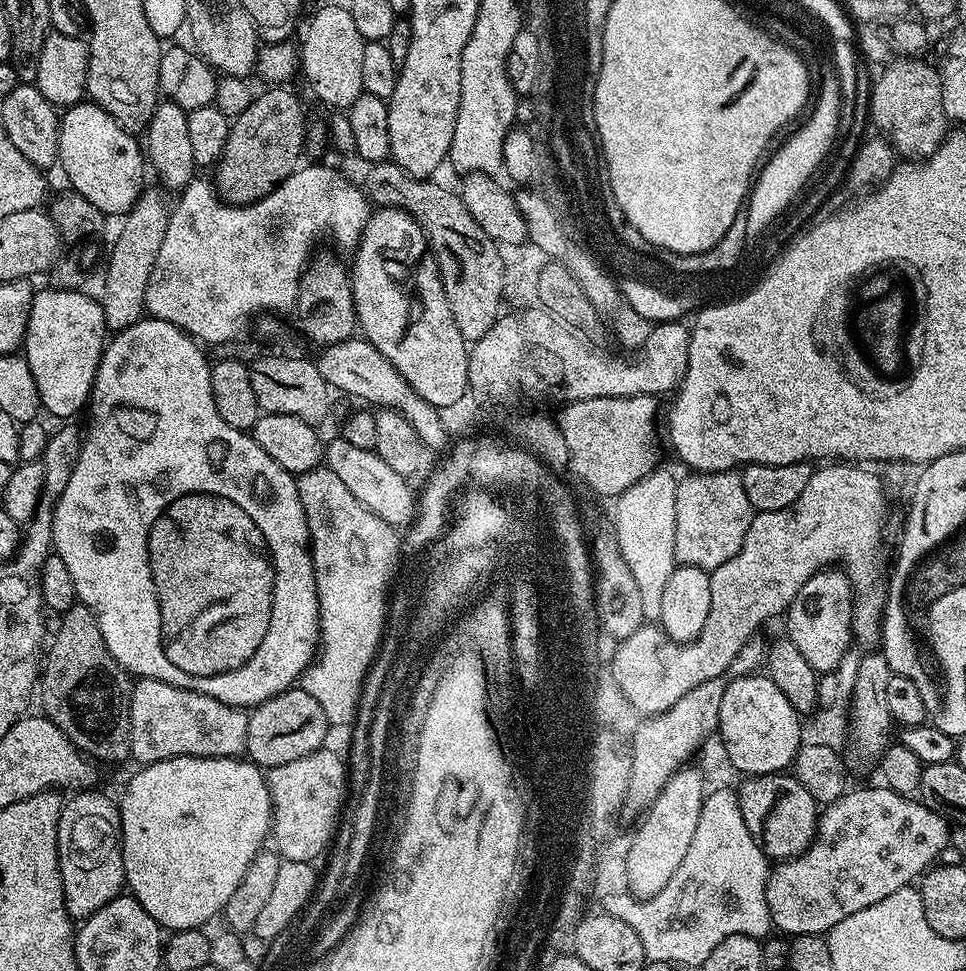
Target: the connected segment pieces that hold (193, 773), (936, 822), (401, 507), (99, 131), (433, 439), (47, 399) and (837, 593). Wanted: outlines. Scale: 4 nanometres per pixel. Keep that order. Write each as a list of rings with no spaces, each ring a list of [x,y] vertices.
[[[175,756],[173,760],[163,760],[153,764],[145,764],[128,780],[124,788],[124,797],[119,797],[120,809],[120,838],[124,845],[124,878],[126,888],[131,895],[136,897],[137,902],[160,923],[161,929],[181,932],[191,928],[204,928],[207,920],[212,920],[221,915],[230,902],[230,894],[238,890],[238,882],[242,882],[242,874],[250,866],[252,859],[265,847],[270,836],[272,826],[272,799],[268,793],[268,781],[265,773],[257,768],[247,758],[235,756],[223,756],[222,758],[202,758],[201,756]]]
[[[883,786],[845,791],[819,813],[816,837],[812,839],[811,846],[801,856],[779,861],[769,871],[766,906],[770,910],[773,929],[788,938],[827,934],[850,914],[865,910],[923,876],[941,859],[940,851],[948,844],[948,828],[949,821],[921,804],[919,799],[899,796]]]
[[[343,438],[328,440],[324,449],[323,463],[350,489],[350,494],[358,498],[378,518],[382,518],[387,524],[401,526],[400,524],[411,525],[418,512],[418,496],[409,481],[402,474],[398,474],[391,466],[386,466],[382,462],[380,455],[375,450],[361,450],[359,446],[354,446],[346,442]]]
[[[81,102],[63,109],[58,134],[58,168],[68,175],[71,191],[98,206],[105,217],[123,217],[146,187],[146,156],[139,139],[97,104]]]
[[[363,338],[343,340],[337,344],[327,345],[321,352],[324,353],[321,356],[317,355],[315,362],[322,378],[326,378],[329,389],[337,393],[345,392],[348,396],[357,396],[368,404],[378,404],[376,406],[382,410],[401,412],[414,426],[425,449],[440,448],[444,443],[445,445],[449,443],[450,433],[442,424],[439,409],[426,402],[425,397],[419,396],[369,340]]]
[[[44,286],[32,298],[22,354],[38,385],[41,409],[52,416],[76,418],[89,403],[96,371],[106,347],[104,305],[76,288]]]
[[[829,566],[815,572],[810,582],[794,594],[794,602],[790,602],[786,613],[786,639],[798,646],[806,662],[810,662],[818,674],[835,673],[838,662],[842,662],[844,655],[853,647],[852,597],[852,584],[847,574],[839,567]]]

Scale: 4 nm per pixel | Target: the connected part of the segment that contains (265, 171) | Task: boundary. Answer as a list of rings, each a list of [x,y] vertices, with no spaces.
[[[272,86],[269,88],[272,89],[270,89],[269,92],[262,93],[261,96],[259,93],[259,95],[252,99],[250,106],[246,106],[242,110],[242,114],[238,114],[231,121],[228,129],[228,137],[226,138],[226,146],[222,150],[219,160],[217,160],[214,165],[214,171],[216,171],[216,180],[214,179],[214,184],[215,187],[219,189],[218,195],[220,199],[228,201],[229,204],[253,204],[255,200],[261,200],[266,194],[273,192],[273,190],[275,190],[275,188],[277,188],[291,172],[295,172],[298,165],[301,163],[300,140],[302,144],[302,137],[306,132],[306,123],[304,124],[304,108],[300,105],[299,98],[288,89],[288,86]]]

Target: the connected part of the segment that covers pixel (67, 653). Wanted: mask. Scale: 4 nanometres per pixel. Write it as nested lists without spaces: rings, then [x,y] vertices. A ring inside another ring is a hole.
[[[85,604],[70,606],[59,617],[60,625],[52,636],[52,645],[47,645],[46,655],[42,660],[42,679],[38,684],[38,696],[44,703],[43,715],[47,716],[70,742],[84,753],[85,757],[104,764],[120,764],[129,759],[132,751],[130,742],[130,698],[132,697],[133,677],[110,654],[98,626],[98,618]]]

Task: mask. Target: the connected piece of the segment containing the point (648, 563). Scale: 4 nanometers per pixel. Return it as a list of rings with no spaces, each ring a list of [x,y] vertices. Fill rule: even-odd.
[[[658,470],[647,477],[646,480],[640,480],[632,487],[628,487],[620,496],[615,497],[613,501],[614,504],[614,522],[612,522],[613,531],[616,533],[618,538],[619,549],[622,552],[622,556],[626,559],[626,564],[630,566],[630,572],[634,575],[634,580],[638,584],[638,590],[641,591],[642,599],[642,612],[645,621],[656,622],[659,621],[661,614],[661,602],[662,602],[662,591],[663,587],[666,586],[666,581],[670,578],[670,574],[673,573],[674,568],[676,567],[675,556],[674,556],[674,533],[675,533],[675,503],[677,501],[677,486],[679,481],[677,477],[673,477],[668,472],[663,472],[663,470]]]

